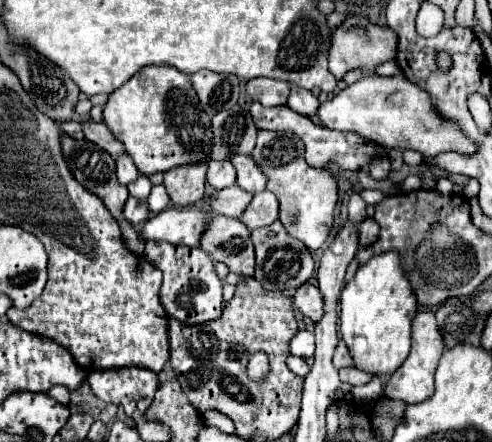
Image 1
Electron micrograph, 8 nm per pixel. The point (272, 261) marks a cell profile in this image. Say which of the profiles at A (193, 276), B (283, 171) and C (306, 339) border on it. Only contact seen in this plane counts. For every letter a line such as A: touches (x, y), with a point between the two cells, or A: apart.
A: apart
B: touches (293, 235)
C: apart

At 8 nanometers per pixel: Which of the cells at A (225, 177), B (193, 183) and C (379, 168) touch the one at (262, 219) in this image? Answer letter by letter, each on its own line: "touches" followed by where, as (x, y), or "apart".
A: apart
B: apart
C: apart

